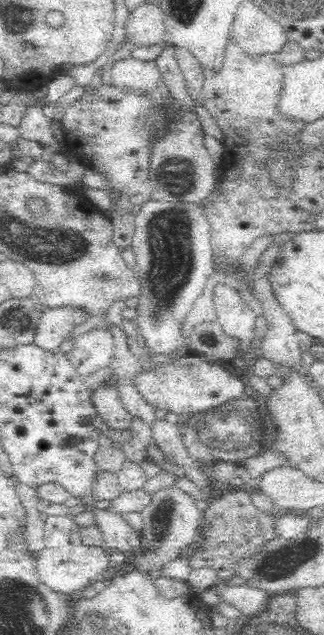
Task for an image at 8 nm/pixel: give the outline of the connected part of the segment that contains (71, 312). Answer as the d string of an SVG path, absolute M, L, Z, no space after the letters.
M71 306L47 308L41 315L34 344L46 351L57 351L63 342L71 339L75 326L85 324L93 316L90 310Z

